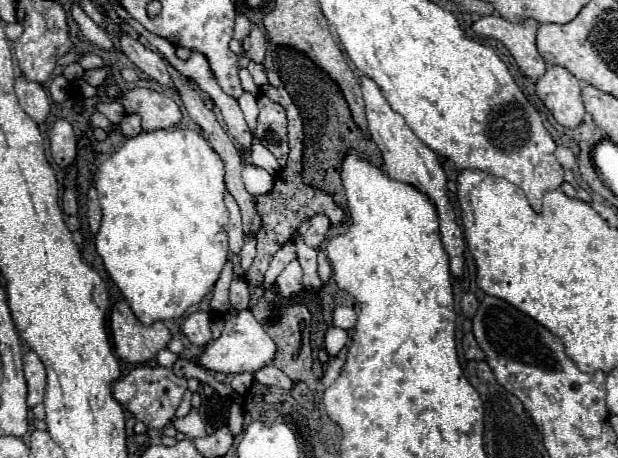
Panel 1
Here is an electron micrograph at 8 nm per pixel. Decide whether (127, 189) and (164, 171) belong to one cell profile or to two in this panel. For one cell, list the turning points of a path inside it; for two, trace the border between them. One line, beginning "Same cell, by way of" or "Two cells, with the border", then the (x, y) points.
Same cell, by way of (143, 179)

